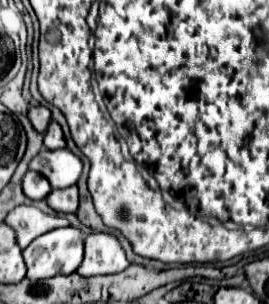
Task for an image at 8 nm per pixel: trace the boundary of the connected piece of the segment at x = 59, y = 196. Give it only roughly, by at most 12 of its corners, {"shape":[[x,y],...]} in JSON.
{"shape":[[77,186],[51,190],[47,204],[55,212],[75,212]]}

